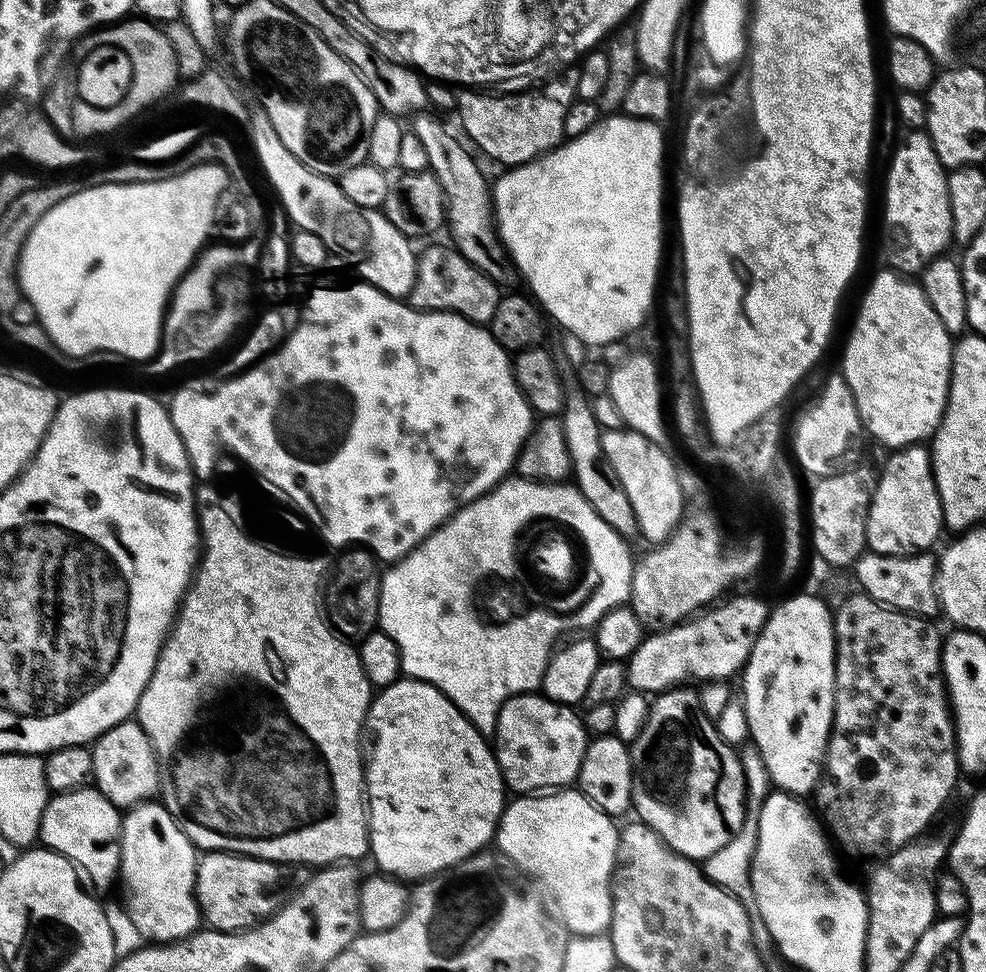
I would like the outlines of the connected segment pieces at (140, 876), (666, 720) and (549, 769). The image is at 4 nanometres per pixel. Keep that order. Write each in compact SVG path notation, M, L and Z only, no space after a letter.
M145 802L143 804L135 804L130 809L123 813L120 821L120 874L119 879L124 880L124 904L128 907L128 920L145 936L145 941L159 942L161 944L170 944L179 942L185 936L191 936L201 927L202 915L199 902L196 900L196 866L198 861L198 849L196 845L188 840L183 830L176 824L176 820L172 817L163 803L160 802Z
M677 686L669 688L668 691L659 693L651 701L648 717L634 742L634 751L632 752L632 767L635 775L638 777L638 784L645 788L652 795L652 800L656 804L665 804L672 811L672 824L676 827L676 832L680 836L688 836L692 843L692 848L696 852L701 852L701 857L707 858L725 848L729 842L744 829L746 813L744 813L744 800L746 801L746 785L744 783L744 768L740 764L740 756L735 752L726 741L720 737L720 732L715 728L713 721L706 715L700 707L700 697L695 691L691 692L691 687Z
M543 694L512 696L500 707L494 733L494 755L500 774L516 794L560 790L577 779L590 737L584 731L581 713Z

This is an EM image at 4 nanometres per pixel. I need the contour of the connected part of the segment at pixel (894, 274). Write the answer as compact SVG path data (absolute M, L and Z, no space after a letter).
M895 270L887 271L880 272L873 278L872 285L860 304L852 337L844 348L842 375L854 394L860 423L867 435L869 432L874 439L889 444L889 449L899 450L927 441L935 436L940 427L948 407L948 382L952 379L954 340L939 320L921 285Z

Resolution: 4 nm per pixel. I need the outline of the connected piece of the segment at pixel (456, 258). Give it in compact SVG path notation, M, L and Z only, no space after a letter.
M432 244L421 256L419 253L415 257L412 289L406 297L407 303L419 312L453 312L475 324L487 325L494 318L494 310L502 295L501 289L496 289L499 288L497 281L491 280L485 272L475 268L461 252L456 251L455 247L445 244Z

